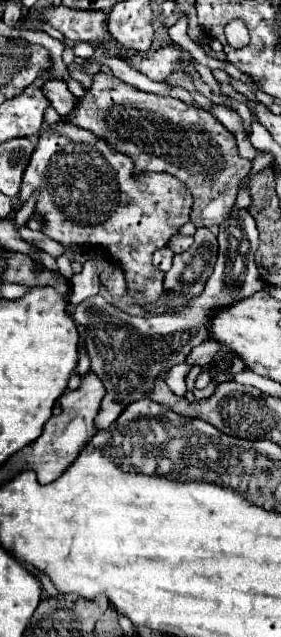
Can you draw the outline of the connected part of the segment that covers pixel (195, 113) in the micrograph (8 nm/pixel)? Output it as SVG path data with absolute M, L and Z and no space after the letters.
M99 72L93 76L91 90L85 92L85 98L77 104L75 112L71 114L71 118L67 118L67 122L77 124L89 132L95 132L97 136L107 140L107 144L111 144L117 152L131 156L131 160L135 160L135 166L139 170L169 172L175 178L179 178L191 190L193 198L195 198L191 222L197 228L201 228L201 226L209 228L209 226L221 224L225 220L227 212L231 212L231 206L235 204L239 182L251 170L251 160L245 160L237 154L235 136L231 136L231 132L227 128L223 128L223 124L219 120L215 120L215 116L209 110L199 108L191 102L181 102L171 96L157 96L157 94L141 92L105 72Z

